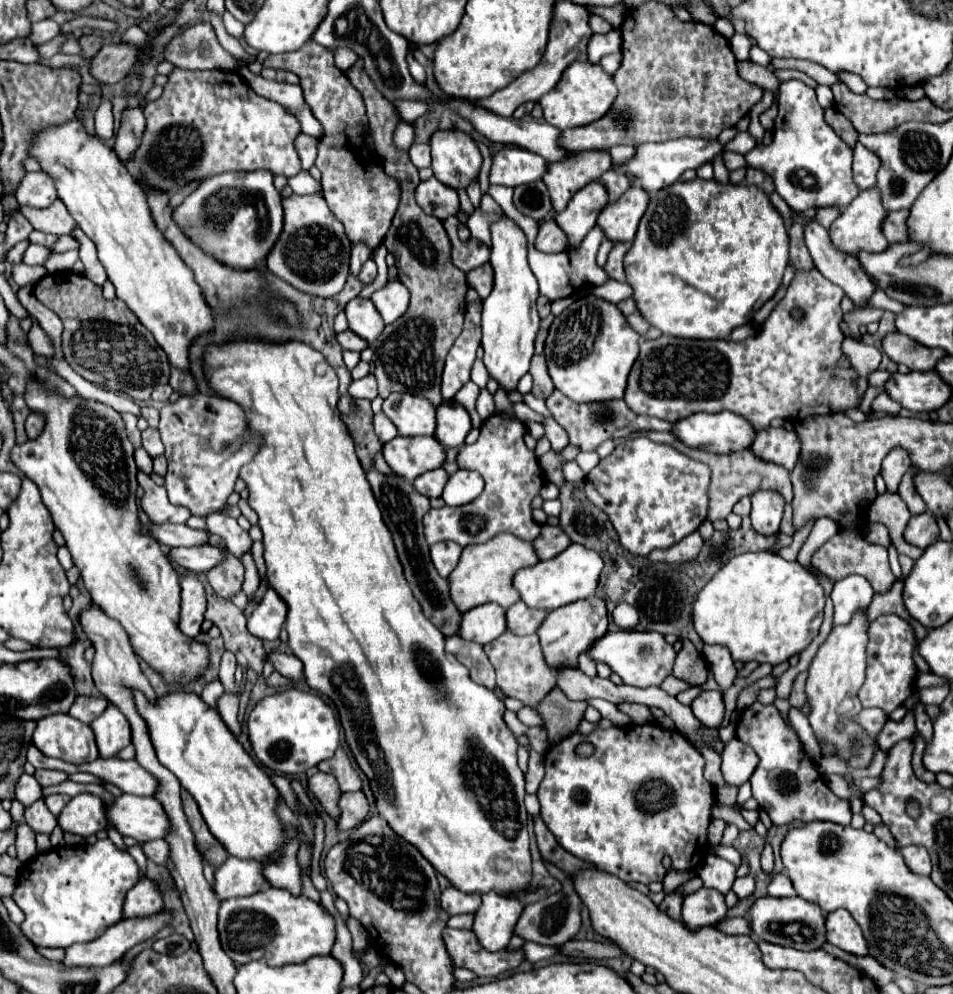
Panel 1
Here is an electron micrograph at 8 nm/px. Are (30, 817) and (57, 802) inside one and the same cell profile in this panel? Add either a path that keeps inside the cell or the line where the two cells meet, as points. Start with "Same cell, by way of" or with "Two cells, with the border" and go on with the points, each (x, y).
Two cells, with the border (44, 797), (44, 801), (47, 805), (47, 808), (49, 808), (51, 814), (54, 814), (57, 817), (58, 827)

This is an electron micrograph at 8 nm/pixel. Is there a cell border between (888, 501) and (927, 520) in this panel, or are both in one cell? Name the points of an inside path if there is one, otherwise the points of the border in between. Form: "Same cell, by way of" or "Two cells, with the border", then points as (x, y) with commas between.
Two cells, with the border (912, 515), (903, 532), (903, 538), (909, 544), (924, 550)

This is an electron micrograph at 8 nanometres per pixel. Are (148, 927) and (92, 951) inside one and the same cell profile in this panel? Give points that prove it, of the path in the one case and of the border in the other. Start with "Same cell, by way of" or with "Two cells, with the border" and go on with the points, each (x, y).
Same cell, by way of (122, 941)

